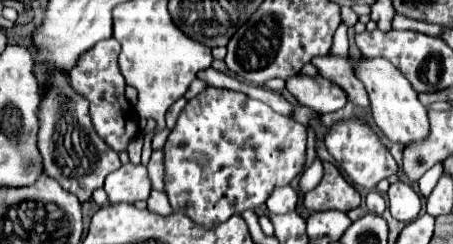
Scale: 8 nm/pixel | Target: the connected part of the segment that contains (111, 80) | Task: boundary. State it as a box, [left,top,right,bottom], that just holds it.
[69,37,139,153]

